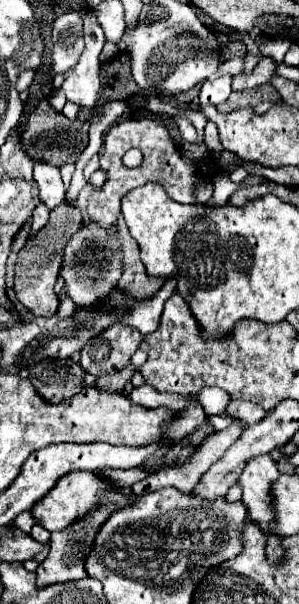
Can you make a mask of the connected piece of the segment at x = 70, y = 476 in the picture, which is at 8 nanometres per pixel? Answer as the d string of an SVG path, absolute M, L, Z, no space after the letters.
M89 471L67 473L67 477L63 477L63 481L59 481L59 485L55 485L55 489L51 489L51 493L47 493L47 497L43 497L43 501L37 501L31 507L31 515L33 515L35 523L45 527L47 531L61 531L67 525L71 525L77 517L83 517L89 511L93 511L101 499L109 499L111 503L117 503L119 507L127 507L137 499L137 495L125 497L125 495L113 493L113 491L107 493L107 487L109 487L109 483L99 479L95 473L89 473Z

